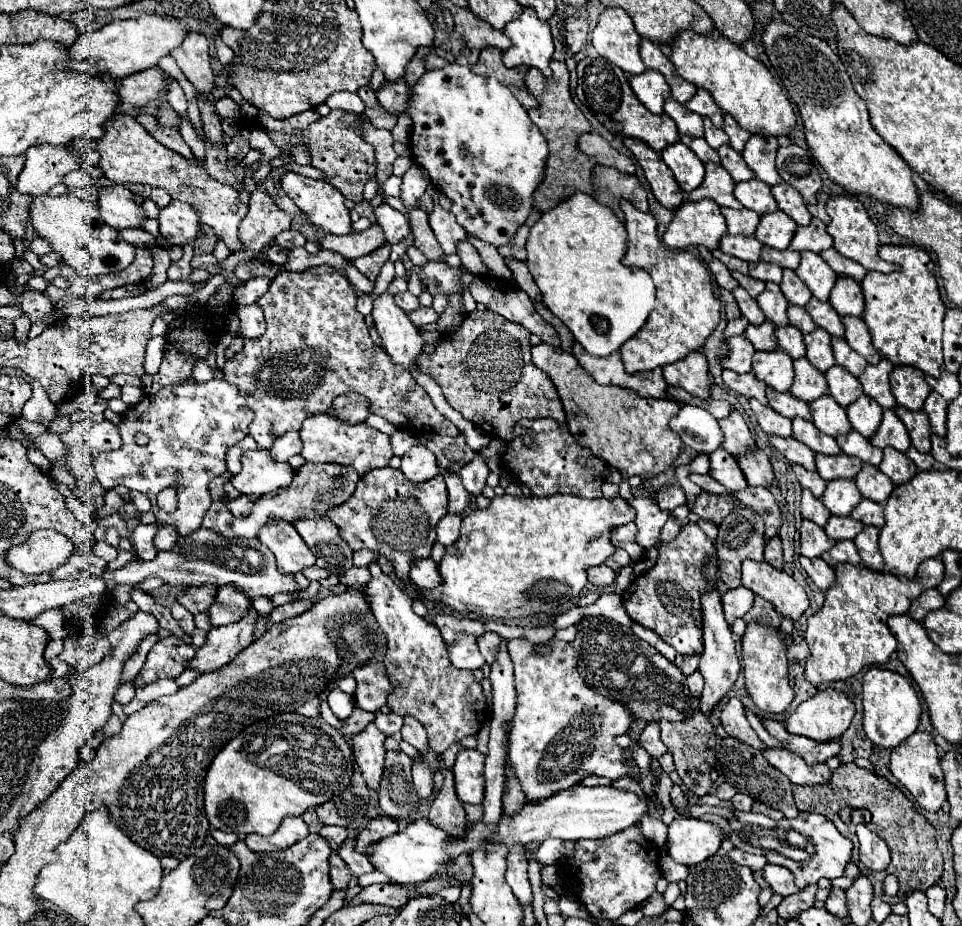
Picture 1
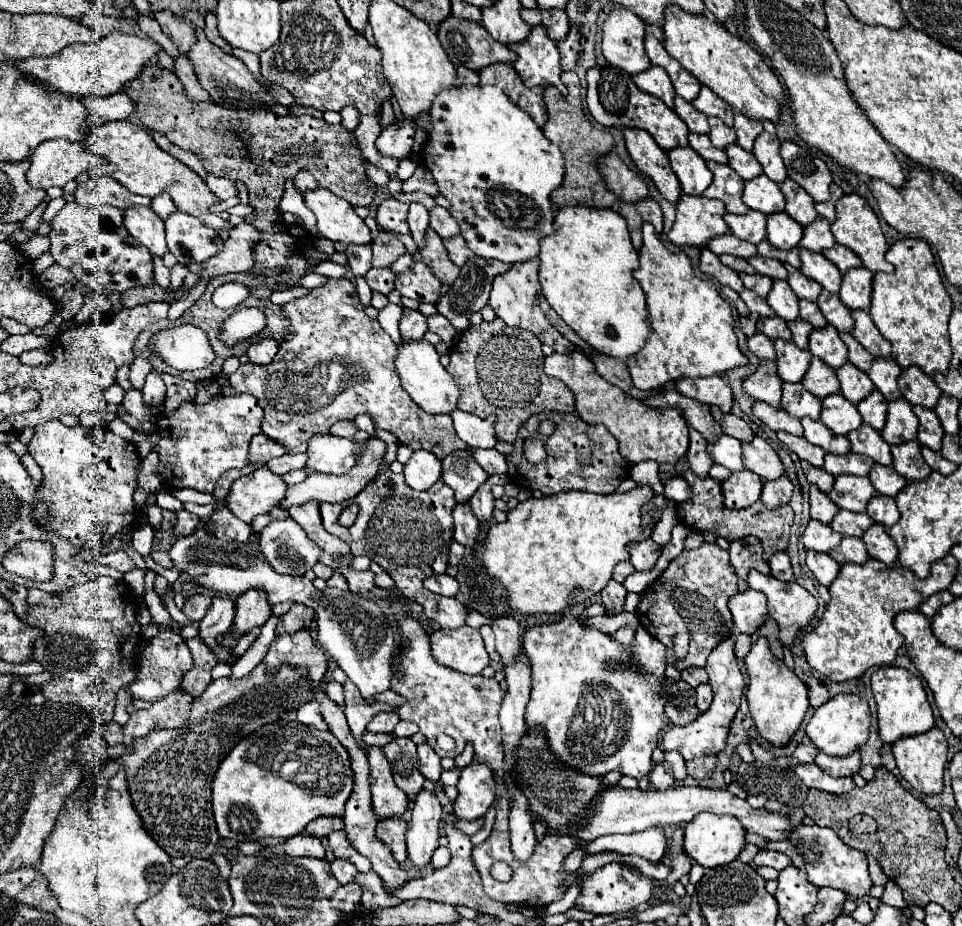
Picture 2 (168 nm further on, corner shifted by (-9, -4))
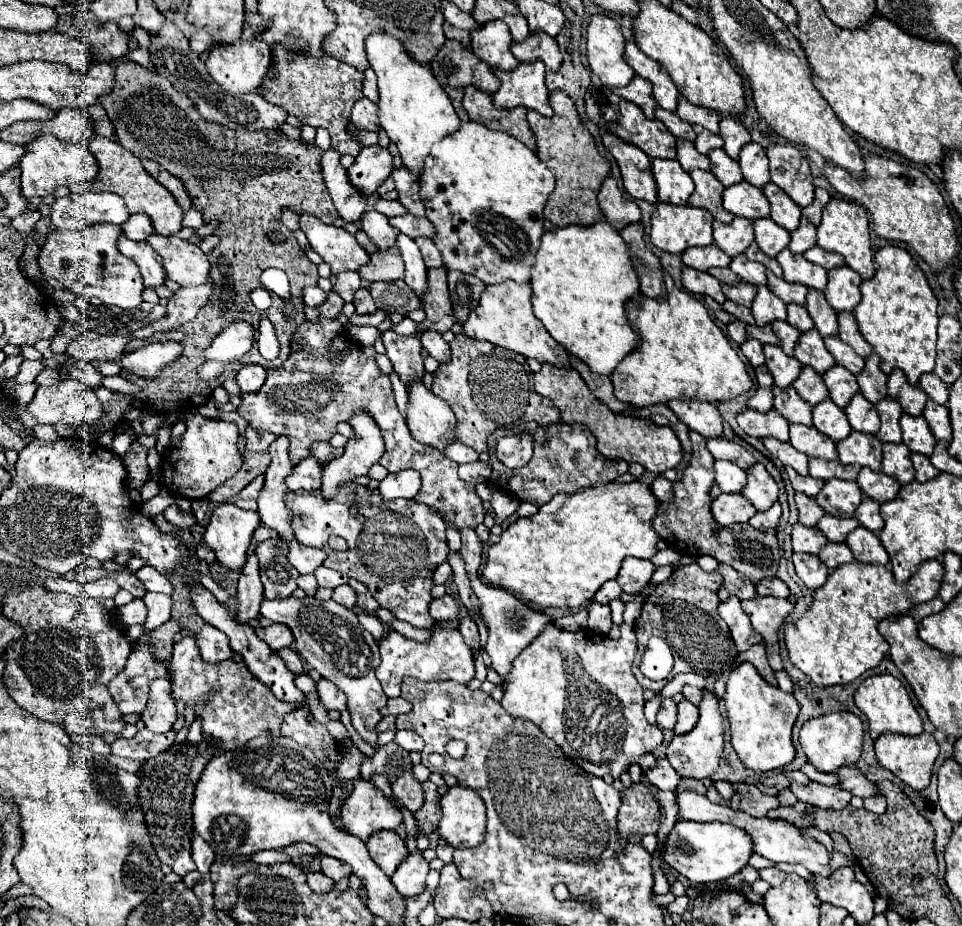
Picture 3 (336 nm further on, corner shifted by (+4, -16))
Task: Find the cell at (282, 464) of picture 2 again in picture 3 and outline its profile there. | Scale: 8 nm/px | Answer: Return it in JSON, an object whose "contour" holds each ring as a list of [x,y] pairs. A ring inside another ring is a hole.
{"contour":[[[256,476],[256,480],[252,480],[242,492],[240,492],[240,498],[244,498],[244,500],[248,500],[248,498],[258,498],[258,494],[260,494],[260,490],[264,488],[264,476]]]}

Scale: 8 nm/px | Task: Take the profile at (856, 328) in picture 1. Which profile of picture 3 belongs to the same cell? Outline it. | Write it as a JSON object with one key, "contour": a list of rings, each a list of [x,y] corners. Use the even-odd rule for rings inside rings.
{"contour":[[[840,312],[838,314],[838,324],[840,324],[840,340],[846,342],[858,356],[862,358],[868,358],[872,356],[872,346],[862,338],[860,330],[858,330],[858,324],[856,324],[856,318],[850,314],[850,312]]]}

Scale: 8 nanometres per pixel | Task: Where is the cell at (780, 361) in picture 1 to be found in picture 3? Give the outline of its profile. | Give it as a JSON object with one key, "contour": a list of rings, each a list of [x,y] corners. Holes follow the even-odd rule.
{"contour":[[[764,346],[764,354],[766,354],[766,366],[774,378],[774,384],[778,388],[788,388],[800,374],[802,364],[796,358],[790,358],[782,352],[780,346]]]}

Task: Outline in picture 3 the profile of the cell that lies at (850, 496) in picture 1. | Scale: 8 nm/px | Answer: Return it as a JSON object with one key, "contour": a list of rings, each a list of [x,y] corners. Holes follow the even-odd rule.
{"contour":[[[828,480],[820,494],[816,496],[818,506],[832,516],[838,518],[852,518],[854,510],[862,502],[862,490],[858,488],[856,482],[846,482],[846,480]]]}

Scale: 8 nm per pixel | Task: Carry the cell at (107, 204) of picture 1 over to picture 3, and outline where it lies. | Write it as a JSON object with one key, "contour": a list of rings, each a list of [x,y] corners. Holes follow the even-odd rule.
{"contour":[[[120,234],[120,238],[118,238],[118,250],[126,258],[132,258],[138,264],[140,274],[144,278],[144,286],[156,288],[156,286],[164,284],[166,272],[162,268],[162,260],[160,260],[160,256],[156,256],[154,248],[146,240],[136,242],[136,240],[126,238],[126,234]]]}

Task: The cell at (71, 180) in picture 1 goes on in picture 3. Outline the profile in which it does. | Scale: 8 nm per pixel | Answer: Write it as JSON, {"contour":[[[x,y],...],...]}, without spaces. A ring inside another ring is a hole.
{"contour":[[[84,192],[84,194],[68,194],[58,198],[52,204],[52,224],[56,228],[78,230],[90,224],[118,224],[122,226],[128,220],[130,212],[120,200],[120,196],[112,192]]]}

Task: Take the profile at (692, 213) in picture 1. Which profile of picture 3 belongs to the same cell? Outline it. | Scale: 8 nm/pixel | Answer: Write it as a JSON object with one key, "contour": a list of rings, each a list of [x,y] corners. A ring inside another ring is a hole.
{"contour":[[[658,202],[652,214],[652,232],[650,240],[656,248],[682,254],[692,246],[708,246],[712,244],[712,214],[702,208],[674,206],[666,202]]]}

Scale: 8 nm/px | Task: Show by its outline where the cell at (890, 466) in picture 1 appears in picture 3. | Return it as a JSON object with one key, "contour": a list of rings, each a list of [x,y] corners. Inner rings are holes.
{"contour":[[[884,444],[882,472],[898,480],[900,484],[910,484],[914,480],[910,450],[904,444]]]}

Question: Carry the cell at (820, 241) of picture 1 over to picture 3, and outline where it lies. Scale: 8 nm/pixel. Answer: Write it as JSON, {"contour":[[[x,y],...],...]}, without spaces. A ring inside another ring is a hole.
{"contour":[[[802,218],[800,226],[790,234],[790,252],[792,254],[804,254],[808,248],[816,246],[816,226]]]}

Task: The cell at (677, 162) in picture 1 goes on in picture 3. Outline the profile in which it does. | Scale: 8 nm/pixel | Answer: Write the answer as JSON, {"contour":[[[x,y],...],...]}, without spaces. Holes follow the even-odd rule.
{"contour":[[[660,160],[652,162],[652,174],[658,186],[660,202],[688,204],[688,198],[694,192],[694,182],[690,174],[680,166],[678,160]]]}

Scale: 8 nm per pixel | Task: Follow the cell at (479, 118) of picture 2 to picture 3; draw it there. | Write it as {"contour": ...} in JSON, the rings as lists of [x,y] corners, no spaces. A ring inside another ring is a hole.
{"contour":[[[474,120],[462,122],[452,136],[440,138],[426,156],[426,166],[420,174],[420,200],[426,206],[426,218],[436,228],[432,240],[442,252],[446,268],[472,274],[484,284],[500,284],[504,280],[522,284],[530,280],[530,268],[544,234],[542,210],[552,190],[554,174],[536,152],[510,134],[490,130]]]}

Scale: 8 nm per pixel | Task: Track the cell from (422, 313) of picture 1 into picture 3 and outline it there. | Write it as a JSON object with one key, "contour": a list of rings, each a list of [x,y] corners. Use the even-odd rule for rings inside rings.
{"contour":[[[428,330],[428,332],[420,334],[420,340],[422,340],[422,346],[428,350],[428,354],[434,360],[438,360],[438,362],[448,362],[450,360],[450,346],[442,338],[442,334]]]}

